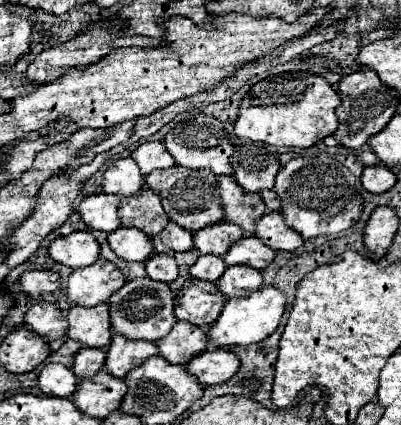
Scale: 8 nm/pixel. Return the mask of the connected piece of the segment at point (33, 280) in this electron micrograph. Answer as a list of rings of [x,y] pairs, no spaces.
[[[29,270],[19,278],[19,286],[27,296],[39,296],[59,290],[59,274],[51,270]]]

